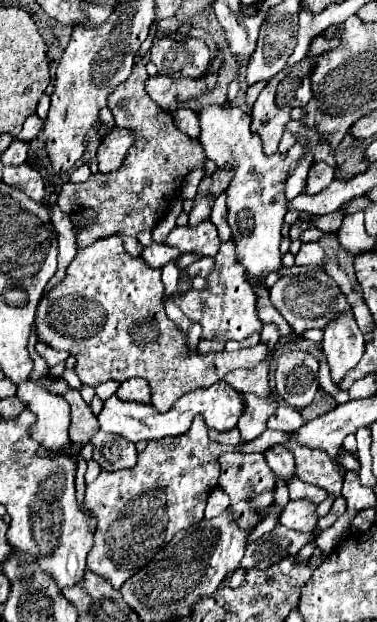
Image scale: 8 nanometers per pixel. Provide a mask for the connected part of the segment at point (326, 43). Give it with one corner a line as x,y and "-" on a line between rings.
315,36
313,40
311,40
311,54
315,56
319,56
319,54
323,54
325,50
333,50
335,46
339,46
339,42
337,40
325,40
325,38
319,38
319,36

